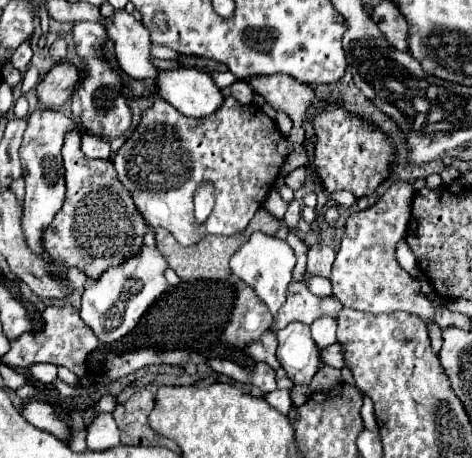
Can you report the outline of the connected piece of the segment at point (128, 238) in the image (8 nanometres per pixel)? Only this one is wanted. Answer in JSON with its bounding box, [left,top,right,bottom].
[42,130,148,280]

